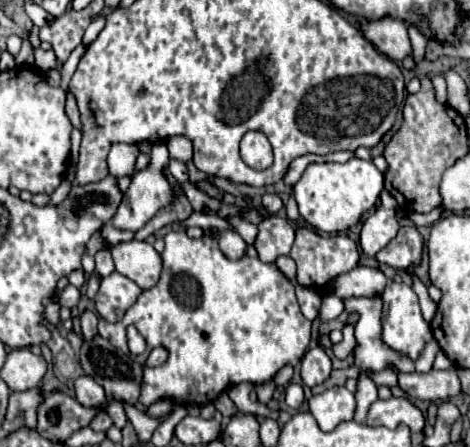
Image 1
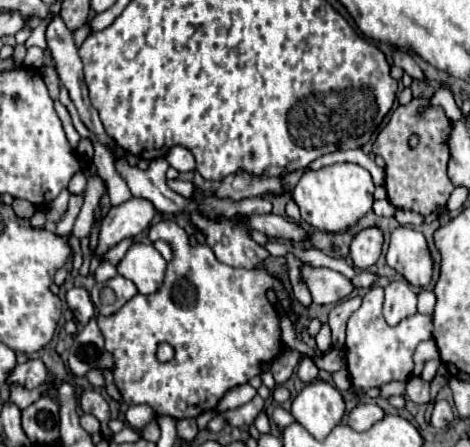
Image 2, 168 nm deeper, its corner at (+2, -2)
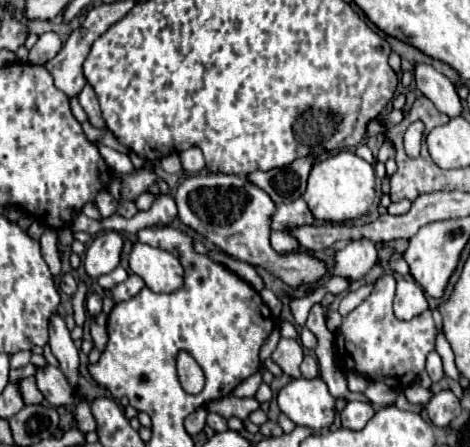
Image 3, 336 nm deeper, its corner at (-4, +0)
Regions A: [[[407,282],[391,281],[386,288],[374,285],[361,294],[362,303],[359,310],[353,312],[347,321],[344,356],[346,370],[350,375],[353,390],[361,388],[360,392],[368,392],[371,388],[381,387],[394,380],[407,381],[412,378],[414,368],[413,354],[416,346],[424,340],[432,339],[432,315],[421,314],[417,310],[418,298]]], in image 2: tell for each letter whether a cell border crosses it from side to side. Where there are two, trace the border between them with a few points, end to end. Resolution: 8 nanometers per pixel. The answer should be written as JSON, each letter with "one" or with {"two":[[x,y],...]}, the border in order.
{"A":{"two":[[384,288],[381,312],[389,325],[395,326],[417,310]]}}

